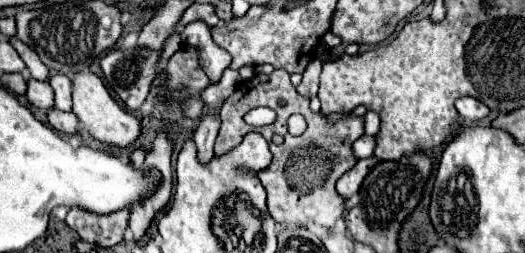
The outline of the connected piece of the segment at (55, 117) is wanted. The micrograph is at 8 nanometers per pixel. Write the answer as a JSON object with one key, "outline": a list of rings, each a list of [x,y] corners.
{"outline":[[[51,108],[47,114],[47,120],[55,130],[65,134],[75,134],[79,130],[79,120],[73,112],[61,112],[57,108]]]}

